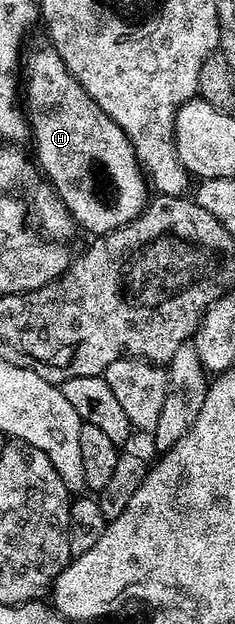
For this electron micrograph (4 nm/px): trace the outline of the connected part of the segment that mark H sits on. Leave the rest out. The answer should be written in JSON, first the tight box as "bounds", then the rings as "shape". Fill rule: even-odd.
{"bounds":[22,47,150,234],"shape":[[[51,47],[40,48],[29,56],[27,53],[22,64],[22,104],[26,109],[30,141],[36,147],[36,156],[40,159],[39,171],[46,177],[47,183],[56,189],[61,202],[67,206],[68,213],[79,227],[81,224],[91,234],[103,234],[126,226],[140,216],[150,199],[150,188],[136,160],[132,141],[88,97],[80,83],[68,73],[62,58]]]}

